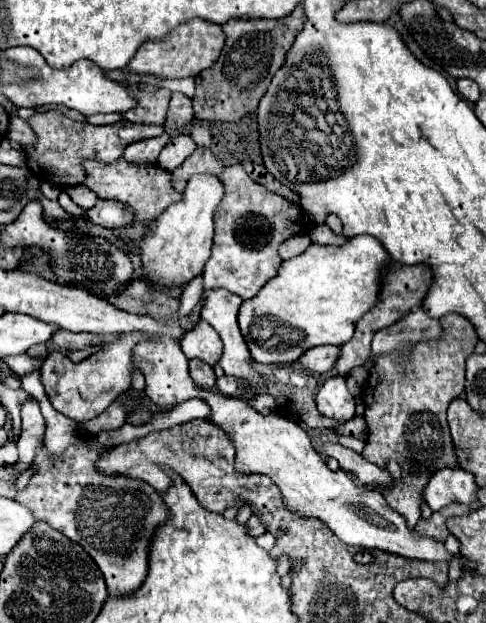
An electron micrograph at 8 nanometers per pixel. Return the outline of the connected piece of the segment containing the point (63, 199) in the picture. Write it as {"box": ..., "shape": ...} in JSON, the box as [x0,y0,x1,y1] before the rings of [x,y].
{"box":[58,191,84,217],"shape":[[[61,191],[58,196],[58,202],[60,206],[67,211],[68,213],[74,215],[74,217],[84,217],[84,213],[82,213],[82,209],[76,205],[72,199],[70,199],[69,195]]]}

